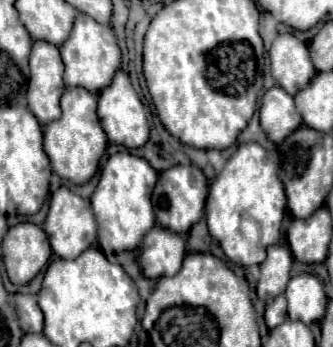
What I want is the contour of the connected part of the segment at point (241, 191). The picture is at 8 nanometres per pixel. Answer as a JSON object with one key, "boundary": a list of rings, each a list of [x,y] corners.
{"boundary":[[[257,142],[241,144],[210,183],[205,206],[209,234],[221,244],[225,256],[233,264],[261,264],[265,260],[265,248],[279,240],[285,204],[283,182],[279,180],[277,168],[269,164],[265,148]]]}

